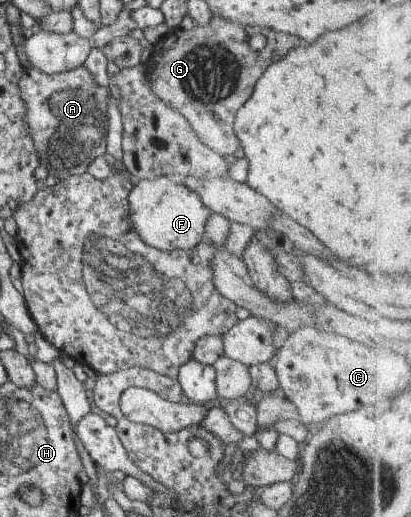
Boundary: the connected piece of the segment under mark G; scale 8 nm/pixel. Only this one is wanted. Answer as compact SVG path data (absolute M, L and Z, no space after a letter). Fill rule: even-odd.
M212 17L208 24L199 26L194 24L190 30L180 28L170 30L152 48L150 57L150 78L151 92L160 100L179 113L189 123L196 137L219 156L232 155L238 149L239 141L233 130L238 107L250 97L254 81L264 73L264 69L280 59L284 53L288 53L292 47L300 45L300 39L290 34L268 31L266 43L259 52L248 49L248 31L250 27L240 24L233 24L230 20L221 17Z

